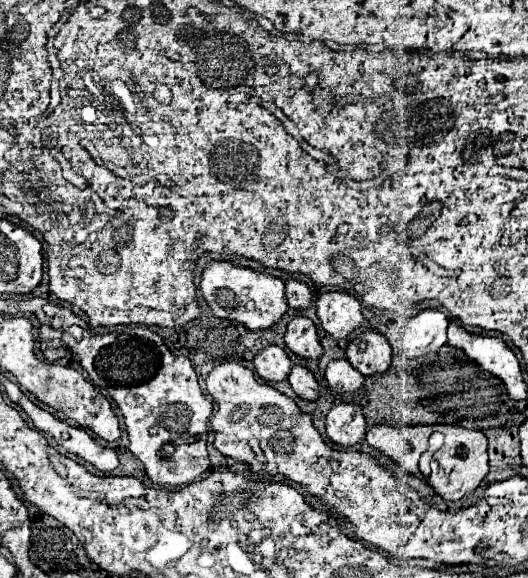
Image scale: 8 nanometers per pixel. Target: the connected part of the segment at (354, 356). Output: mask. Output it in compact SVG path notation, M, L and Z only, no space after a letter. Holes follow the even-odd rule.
M366 330L358 338L354 338L346 348L346 358L358 372L364 376L372 376L378 372L384 372L390 366L390 344L388 338L376 330ZM364 340L366 348L358 350L356 342Z

